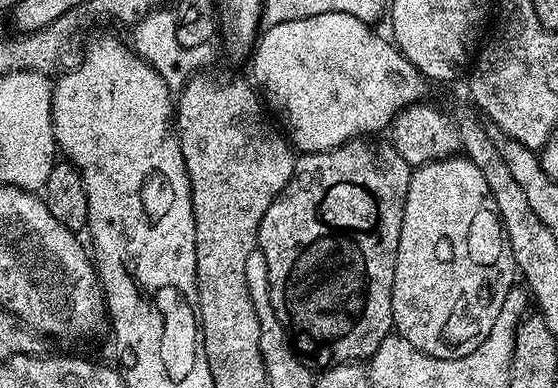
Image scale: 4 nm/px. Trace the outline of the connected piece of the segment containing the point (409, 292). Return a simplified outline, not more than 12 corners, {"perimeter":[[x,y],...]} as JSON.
{"perimeter":[[465,155],[411,172],[397,336],[472,355],[516,266]]}

